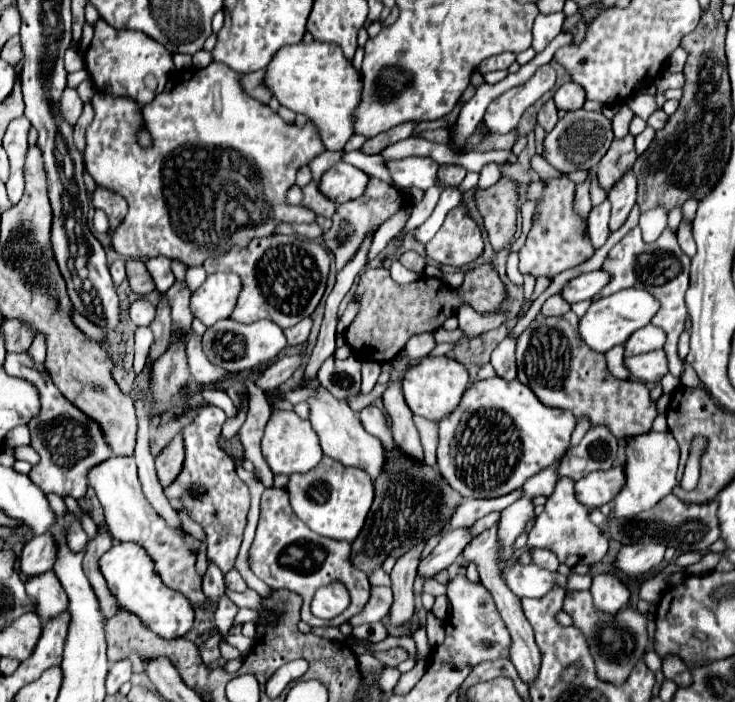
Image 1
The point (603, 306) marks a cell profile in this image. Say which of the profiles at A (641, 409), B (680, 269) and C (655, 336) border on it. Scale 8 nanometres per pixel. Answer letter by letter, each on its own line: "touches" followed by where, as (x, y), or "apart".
A: touches (585, 341)
B: touches (642, 289)
C: touches (637, 330)

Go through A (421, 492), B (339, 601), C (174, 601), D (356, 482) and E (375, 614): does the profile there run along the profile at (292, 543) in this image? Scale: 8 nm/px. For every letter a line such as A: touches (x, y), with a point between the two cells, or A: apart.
A: touches (354, 564)
B: touches (328, 586)
C: apart
D: touches (308, 526)
E: touches (364, 605)

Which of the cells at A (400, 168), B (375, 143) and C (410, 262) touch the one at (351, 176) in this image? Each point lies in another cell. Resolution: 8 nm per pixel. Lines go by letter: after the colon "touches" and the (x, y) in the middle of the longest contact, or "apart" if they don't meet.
A: apart
B: apart
C: apart

